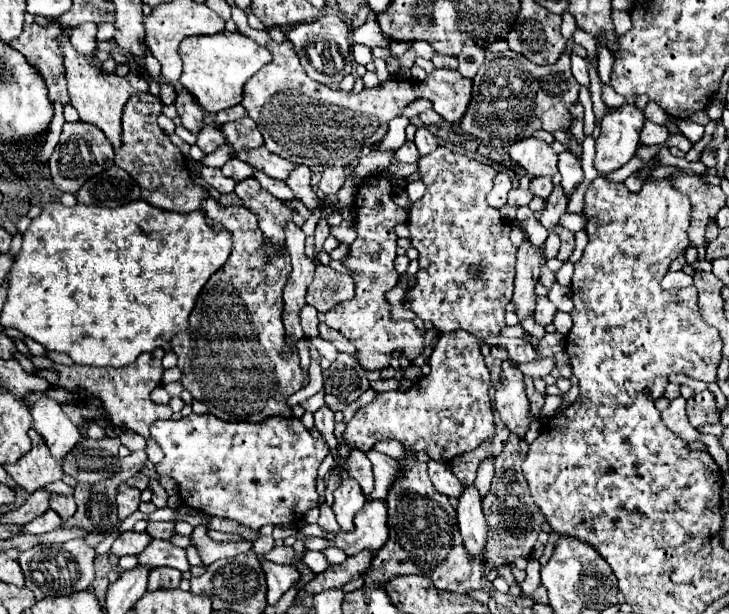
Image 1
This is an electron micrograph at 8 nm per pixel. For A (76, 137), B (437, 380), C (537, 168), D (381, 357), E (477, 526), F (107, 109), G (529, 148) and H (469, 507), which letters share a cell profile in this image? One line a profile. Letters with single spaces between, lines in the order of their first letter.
A
B
C G
D
E H
F

